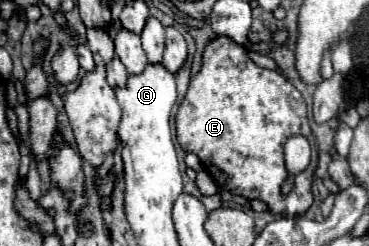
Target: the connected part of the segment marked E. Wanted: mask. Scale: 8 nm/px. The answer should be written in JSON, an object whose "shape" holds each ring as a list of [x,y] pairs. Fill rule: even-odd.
{"shape":[[[218,35],[206,45],[204,55],[202,55],[202,67],[198,75],[192,77],[186,97],[180,103],[178,113],[176,113],[176,137],[178,137],[178,143],[184,147],[184,151],[198,155],[198,159],[202,161],[202,167],[214,177],[220,189],[242,195],[246,199],[260,199],[268,203],[272,213],[282,213],[282,215],[304,215],[308,207],[312,205],[312,177],[314,177],[314,169],[318,163],[318,147],[316,147],[316,139],[308,123],[304,97],[278,71],[258,67],[248,57],[246,49],[238,45],[236,41],[232,41],[230,37]],[[294,135],[304,135],[310,141],[312,163],[306,171],[296,175],[296,185],[292,193],[282,197],[280,187],[288,175],[284,167],[282,147]]]}

